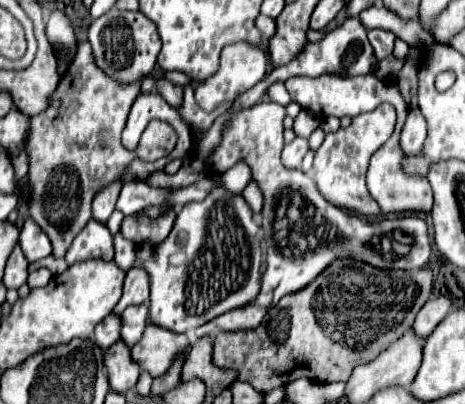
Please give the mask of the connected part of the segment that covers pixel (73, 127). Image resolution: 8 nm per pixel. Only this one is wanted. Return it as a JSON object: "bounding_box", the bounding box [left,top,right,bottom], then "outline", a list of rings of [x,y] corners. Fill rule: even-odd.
{"bounding_box":[28,41,140,257],"outline":[[[88,41],[78,45],[78,53],[62,75],[58,89],[50,97],[50,109],[30,117],[28,153],[30,153],[30,217],[46,231],[52,241],[52,255],[64,257],[74,237],[90,221],[90,205],[100,189],[112,181],[124,181],[134,159],[124,149],[120,135],[124,131],[130,107],[140,95],[140,83],[118,83],[102,73]],[[68,137],[78,137],[70,147]]]}

